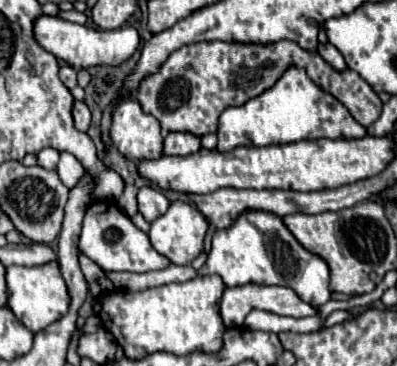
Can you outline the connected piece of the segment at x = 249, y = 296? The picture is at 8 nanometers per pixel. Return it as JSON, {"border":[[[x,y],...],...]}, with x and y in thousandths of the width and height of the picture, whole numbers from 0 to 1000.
{"border":[[[620,776],[594,787],[569,787],[554,831],[554,858],[569,896],[605,896],[620,858],[640,842],[675,847],[705,863],[766,869],[796,863],[801,842],[761,825],[736,787],[720,781],[650,781]]]}

